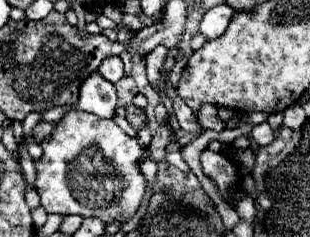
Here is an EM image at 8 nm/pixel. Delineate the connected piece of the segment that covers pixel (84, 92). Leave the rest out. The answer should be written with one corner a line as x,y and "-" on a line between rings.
99,72
91,74
79,90
77,110
97,114
99,118
113,118
117,108
117,92
111,82
107,82

